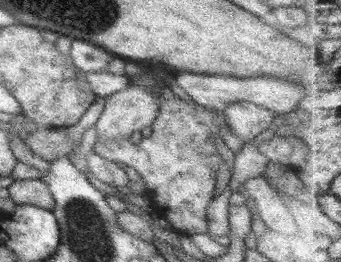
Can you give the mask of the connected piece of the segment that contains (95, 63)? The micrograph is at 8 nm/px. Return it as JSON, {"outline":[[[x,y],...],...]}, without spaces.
{"outline":[[[72,40],[70,56],[74,64],[85,73],[107,72],[109,71],[110,61],[115,57],[100,45],[93,45],[91,41]]]}

